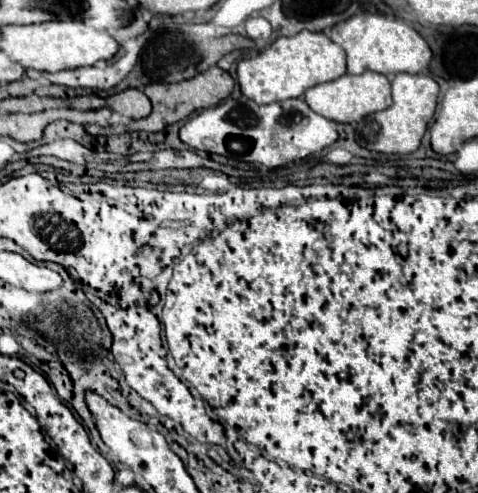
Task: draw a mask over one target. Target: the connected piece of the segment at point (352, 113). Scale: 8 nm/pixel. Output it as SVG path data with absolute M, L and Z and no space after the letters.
M366 71L362 75L342 75L334 81L326 81L320 85L310 87L304 93L304 101L310 105L312 111L316 111L318 115L336 121L336 123L352 123L352 121L360 121L362 117L388 109L390 107L390 81L386 75L374 73L374 71Z

